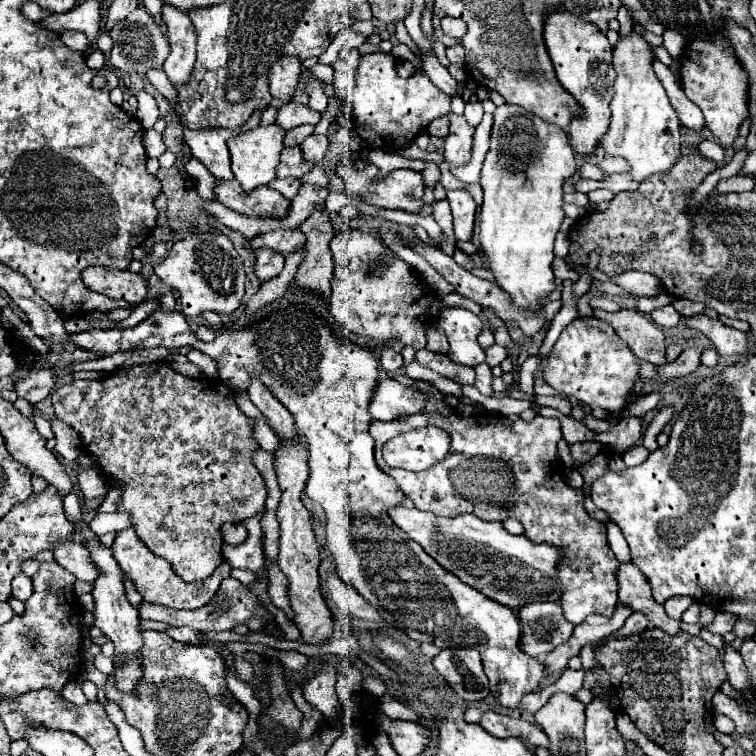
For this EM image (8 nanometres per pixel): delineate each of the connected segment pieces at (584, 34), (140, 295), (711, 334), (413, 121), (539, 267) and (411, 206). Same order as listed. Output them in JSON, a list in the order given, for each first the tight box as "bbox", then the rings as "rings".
[{"bbox":[544,6,616,154],"rings":[[[558,6],[550,10],[544,18],[544,44],[552,58],[558,82],[578,100],[584,114],[570,126],[572,148],[580,154],[592,154],[602,134],[606,134],[610,124],[610,98],[614,96],[612,84],[616,72],[612,68],[612,46],[608,38],[598,30],[598,26],[586,18],[570,14],[566,8]]]},{"bbox":[82,268,146,304],"rings":[[[86,268],[82,282],[108,298],[120,298],[128,304],[140,304],[146,298],[146,280],[140,274],[116,270],[116,268]]]},{"bbox":[686,314,750,358],"rings":[[[694,314],[694,316],[686,318],[686,324],[694,330],[704,332],[708,336],[708,340],[716,346],[716,350],[722,358],[738,358],[738,356],[748,354],[748,350],[750,350],[748,334],[728,328],[720,320],[710,320],[702,314]]]},{"bbox":[352,52,450,152],"rings":[[[376,52],[366,54],[360,60],[356,70],[352,112],[356,118],[358,136],[364,142],[370,142],[380,150],[400,152],[420,132],[424,132],[434,118],[446,116],[450,112],[450,96],[434,86],[426,74],[412,74],[406,80],[400,78],[396,72],[396,58],[386,52]]]},{"bbox":[480,104,576,314],"rings":[[[504,104],[494,112],[492,142],[482,166],[480,186],[484,190],[484,204],[480,212],[480,246],[488,260],[488,270],[494,274],[496,284],[510,296],[512,304],[524,312],[540,314],[548,296],[556,288],[552,260],[554,236],[564,220],[562,210],[562,184],[576,172],[576,158],[568,146],[568,136],[558,126],[542,118],[520,112],[518,106]]]},{"bbox":[342,164,422,212],"rings":[[[354,164],[348,168],[342,168],[342,180],[346,182],[346,188],[352,194],[360,194],[366,198],[366,202],[372,202],[382,208],[392,208],[392,210],[406,210],[406,212],[418,212],[422,208],[422,176],[420,172],[414,170],[392,170],[384,178],[376,178],[380,172],[378,166],[374,164]]]}]

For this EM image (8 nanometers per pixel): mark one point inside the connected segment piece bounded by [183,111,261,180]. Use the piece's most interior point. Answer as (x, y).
(208, 145)

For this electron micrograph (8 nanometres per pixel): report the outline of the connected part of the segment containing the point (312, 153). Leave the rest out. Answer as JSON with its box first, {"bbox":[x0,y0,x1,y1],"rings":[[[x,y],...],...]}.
{"bbox":[300,136,328,164],"rings":[[[308,136],[304,142],[302,142],[302,146],[300,146],[300,150],[302,150],[302,156],[306,158],[306,162],[310,162],[310,164],[320,164],[322,160],[324,160],[324,154],[326,154],[326,150],[328,150],[328,140],[326,140],[326,136]]]}

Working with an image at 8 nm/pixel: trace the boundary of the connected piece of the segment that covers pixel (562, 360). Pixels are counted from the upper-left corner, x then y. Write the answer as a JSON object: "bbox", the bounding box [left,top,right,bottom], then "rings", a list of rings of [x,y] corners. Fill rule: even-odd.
{"bbox":[544,318,638,416],"rings":[[[576,318],[556,340],[550,352],[548,368],[544,370],[544,380],[560,394],[574,396],[590,408],[602,408],[610,416],[620,416],[628,404],[628,394],[638,378],[638,372],[638,356],[618,338],[610,324],[604,324],[598,318]]]}

